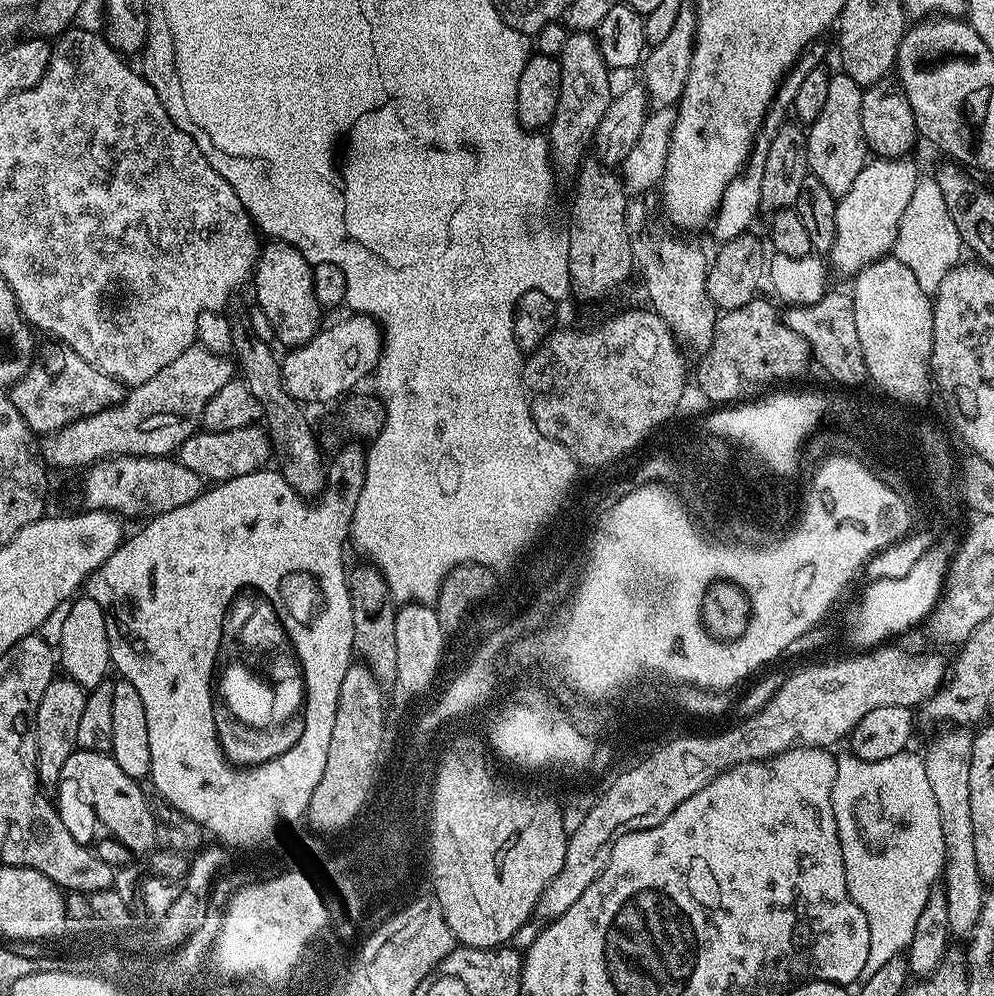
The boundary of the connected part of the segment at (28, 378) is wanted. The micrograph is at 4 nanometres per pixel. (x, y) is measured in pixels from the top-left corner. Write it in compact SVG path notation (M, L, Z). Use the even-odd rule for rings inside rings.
M59 342L49 343L49 348L39 349L38 358L11 385L10 398L18 406L18 414L36 434L51 434L74 422L79 416L93 416L115 404L123 404L126 386L110 374L90 366L73 348Z

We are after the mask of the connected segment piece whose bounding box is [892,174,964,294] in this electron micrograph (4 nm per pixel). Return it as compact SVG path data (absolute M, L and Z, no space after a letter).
M930 174L921 175L905 213L902 214L893 257L918 274L924 292L934 294L949 270L959 263L961 250L964 250L963 240L957 223L942 198L942 190L939 189L936 178Z

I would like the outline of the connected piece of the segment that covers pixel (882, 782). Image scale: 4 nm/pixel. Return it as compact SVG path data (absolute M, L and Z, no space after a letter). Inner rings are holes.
M908 750L894 758L882 758L882 762L866 762L851 754L837 755L832 805L848 896L854 898L858 910L866 914L866 926L870 926L870 958L866 958L866 973L871 974L882 970L890 958L901 955L908 948L914 938L918 916L941 879L944 846L938 804L930 790L923 759Z

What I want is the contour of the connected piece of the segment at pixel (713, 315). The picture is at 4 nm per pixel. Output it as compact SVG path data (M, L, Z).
M644 232L632 241L632 258L638 272L644 275L648 296L652 299L651 311L657 312L668 323L673 336L685 349L693 348L696 354L707 352L714 342L718 321L716 301L708 291L709 257L700 253L698 245L680 236L671 236L668 232Z

